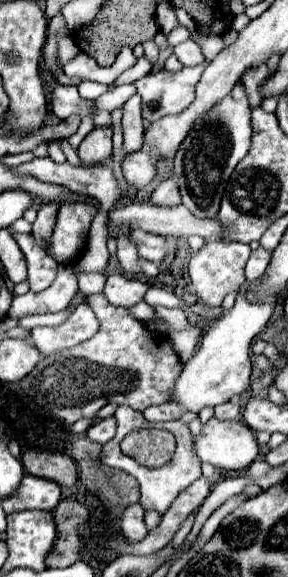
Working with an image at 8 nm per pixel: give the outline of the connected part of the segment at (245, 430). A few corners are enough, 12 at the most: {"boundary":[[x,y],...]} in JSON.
{"boundary":[[212,418],[194,450],[216,468],[246,470],[258,442],[244,422]]}

